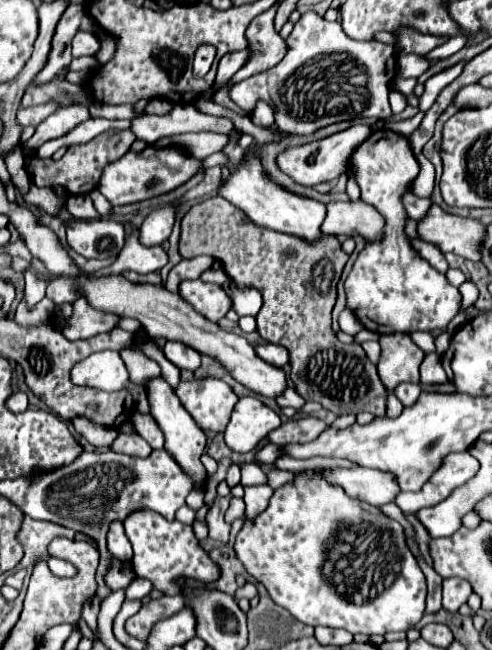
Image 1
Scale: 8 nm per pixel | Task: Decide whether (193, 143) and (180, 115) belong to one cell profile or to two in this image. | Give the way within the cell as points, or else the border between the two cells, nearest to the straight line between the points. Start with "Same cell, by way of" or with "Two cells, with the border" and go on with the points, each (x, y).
Two cells, with the border (155, 144), (159, 140), (162, 140), (163, 138), (172, 138), (174, 135), (186, 133), (213, 131), (216, 133), (223, 133), (228, 135)

